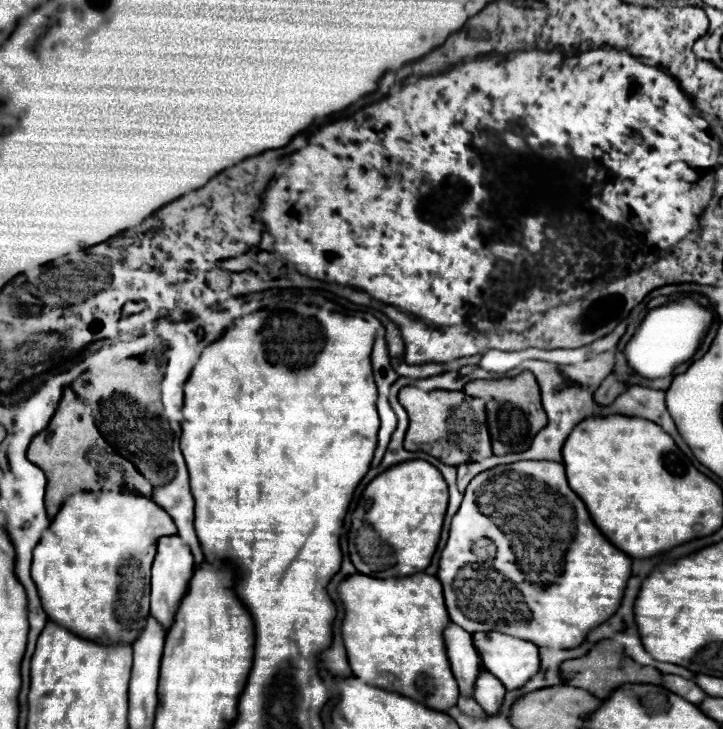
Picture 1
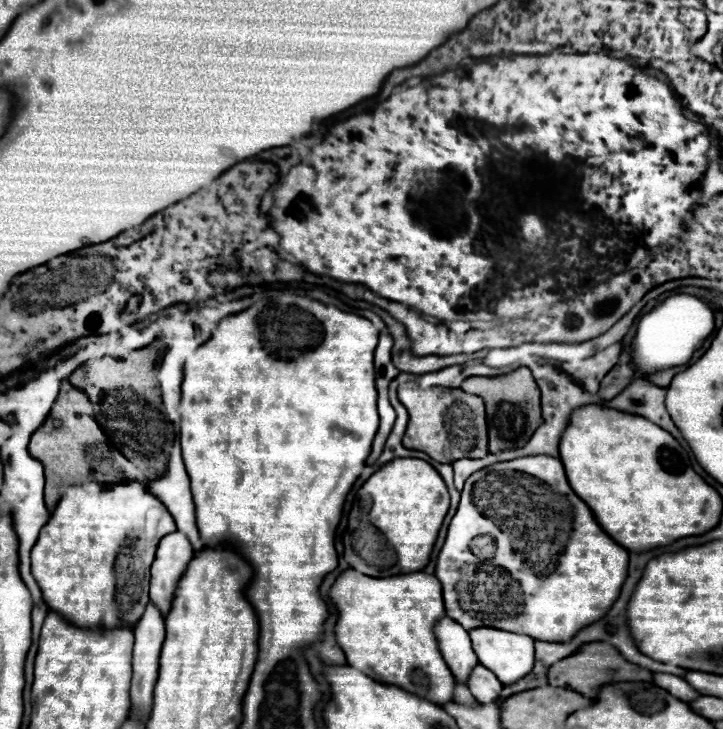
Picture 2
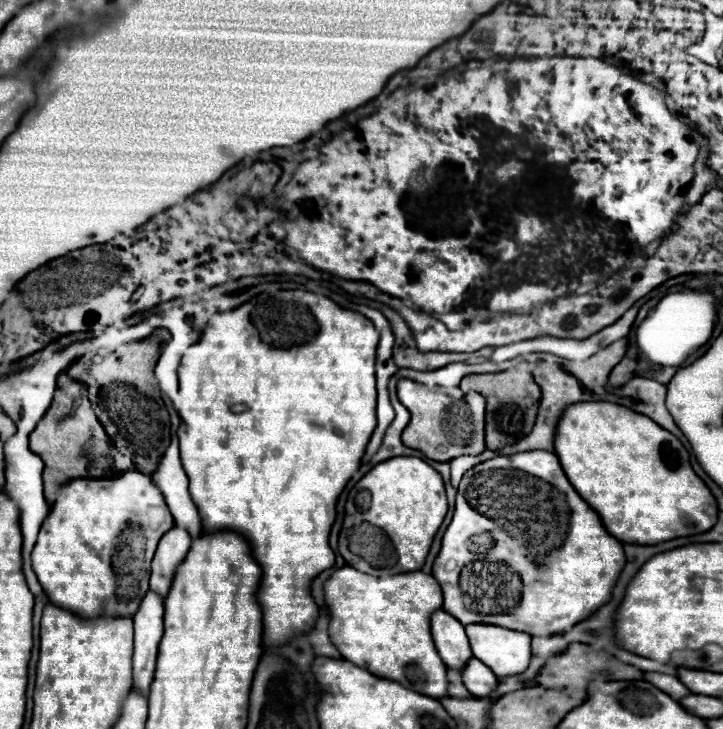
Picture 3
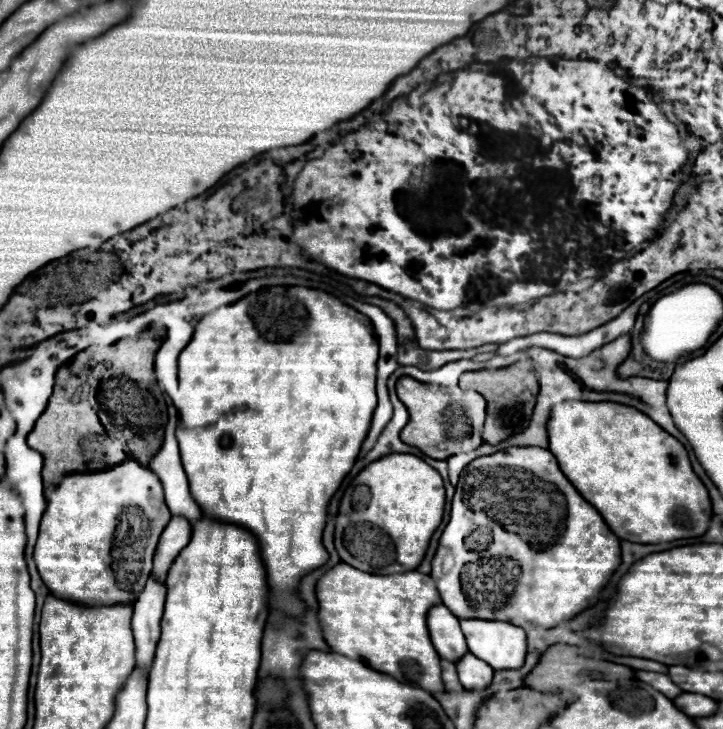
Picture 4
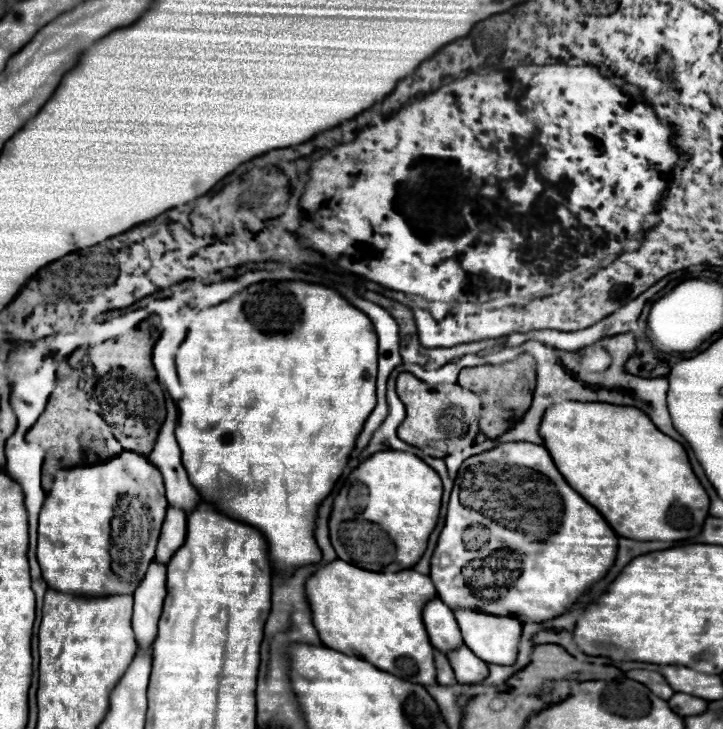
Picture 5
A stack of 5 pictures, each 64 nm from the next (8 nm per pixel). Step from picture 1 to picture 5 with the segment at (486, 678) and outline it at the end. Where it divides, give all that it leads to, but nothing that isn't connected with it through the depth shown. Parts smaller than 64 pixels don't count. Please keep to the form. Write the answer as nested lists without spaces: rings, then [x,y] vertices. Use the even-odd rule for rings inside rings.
[[[464,644],[454,648],[446,656],[454,668],[458,682],[480,682],[488,676],[486,662],[480,660],[476,654],[472,654],[472,650],[468,650]]]

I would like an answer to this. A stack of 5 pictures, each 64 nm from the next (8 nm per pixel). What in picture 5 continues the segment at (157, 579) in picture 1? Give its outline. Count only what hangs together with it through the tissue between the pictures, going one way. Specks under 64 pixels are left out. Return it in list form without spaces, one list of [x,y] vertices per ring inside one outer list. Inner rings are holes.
[[[168,506],[156,548],[156,560],[166,564],[172,558],[172,554],[184,544],[184,534],[186,534],[186,512],[180,510],[178,506]]]

